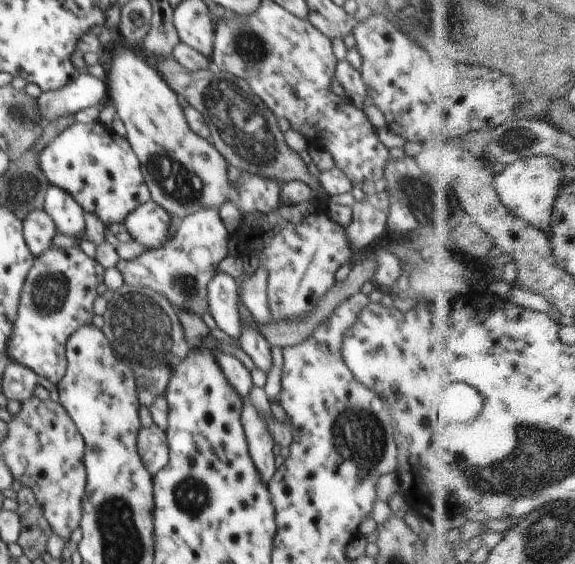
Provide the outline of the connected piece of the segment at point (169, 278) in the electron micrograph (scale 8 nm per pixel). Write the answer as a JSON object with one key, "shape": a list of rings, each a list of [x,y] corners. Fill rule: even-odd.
{"shape":[[[202,208],[194,215],[186,216],[179,224],[174,237],[161,247],[153,250],[146,250],[139,258],[135,260],[119,260],[116,269],[124,277],[125,283],[132,287],[150,288],[158,292],[165,298],[176,310],[185,309],[202,317],[204,312],[209,313],[207,304],[207,285],[216,274],[216,265],[229,253],[230,233],[226,231],[225,225],[220,219],[219,213],[214,208]]]}

